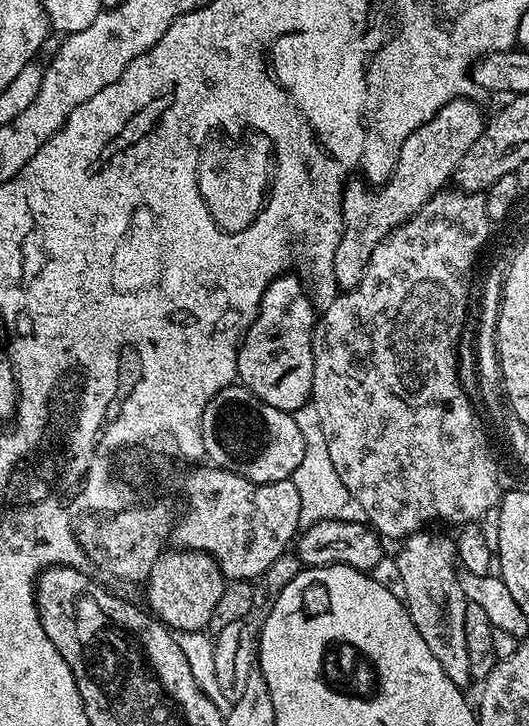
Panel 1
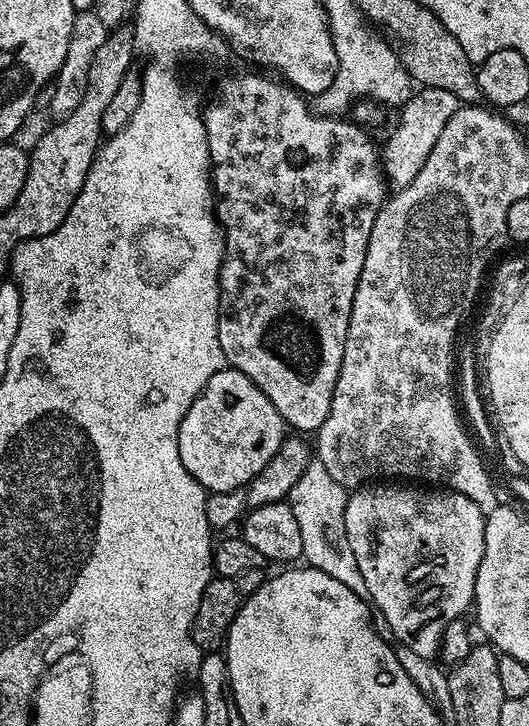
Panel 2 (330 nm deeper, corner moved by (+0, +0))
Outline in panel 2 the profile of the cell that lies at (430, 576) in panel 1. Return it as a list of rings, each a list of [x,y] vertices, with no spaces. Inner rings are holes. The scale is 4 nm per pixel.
[[[369,482],[353,491],[346,502],[346,534],[350,538],[350,550],[354,550],[354,558],[358,562],[358,570],[362,570],[362,578],[366,578],[366,596],[374,605],[375,611],[384,615],[388,628],[409,648],[420,656],[437,655],[440,647],[440,636],[444,627],[451,620],[459,620],[464,611],[471,609],[476,595],[476,575],[484,553],[484,522],[486,516],[480,507],[466,494],[458,494],[451,490],[441,490],[436,486],[413,486],[408,482]]]

